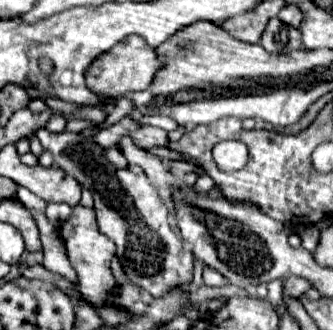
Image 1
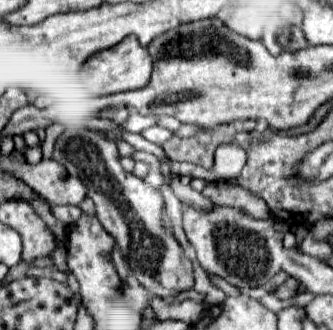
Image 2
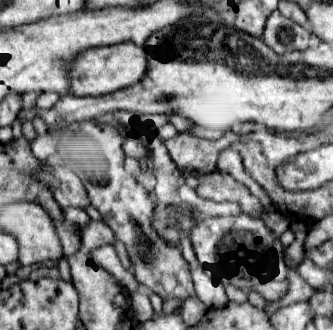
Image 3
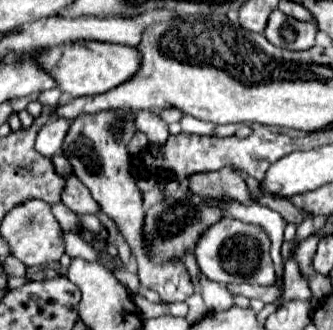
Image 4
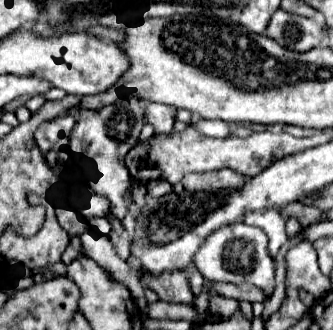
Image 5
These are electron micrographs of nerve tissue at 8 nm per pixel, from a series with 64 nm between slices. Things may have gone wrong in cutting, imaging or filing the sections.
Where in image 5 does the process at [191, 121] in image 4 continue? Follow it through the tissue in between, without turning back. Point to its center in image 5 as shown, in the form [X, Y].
[210, 128]

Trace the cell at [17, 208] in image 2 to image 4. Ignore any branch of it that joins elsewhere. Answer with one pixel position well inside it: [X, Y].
[42, 242]

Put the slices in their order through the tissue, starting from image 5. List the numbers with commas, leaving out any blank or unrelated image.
5, 4, 3, 2, 1

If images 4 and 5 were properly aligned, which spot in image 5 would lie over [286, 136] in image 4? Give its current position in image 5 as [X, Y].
[286, 136]

